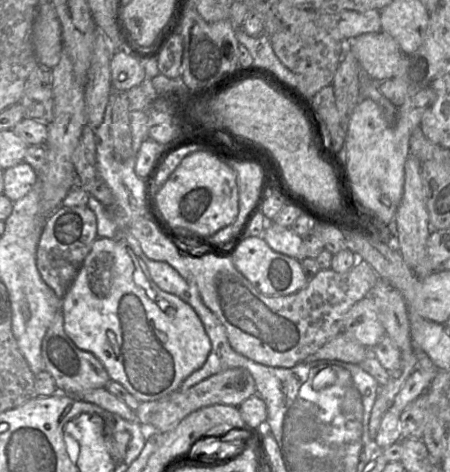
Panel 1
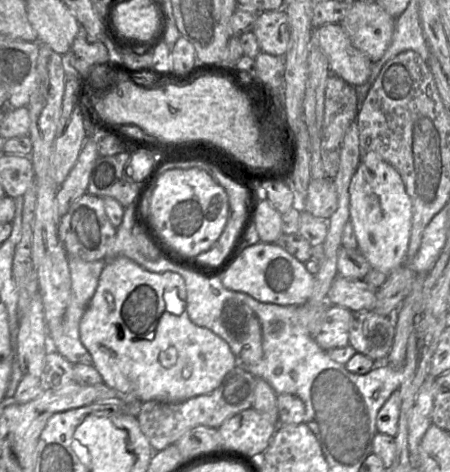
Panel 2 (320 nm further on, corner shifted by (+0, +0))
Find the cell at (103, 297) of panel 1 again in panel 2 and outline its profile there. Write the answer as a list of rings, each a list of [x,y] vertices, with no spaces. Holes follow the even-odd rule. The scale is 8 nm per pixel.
[[[117,257],[108,261],[98,280],[96,291],[81,318],[79,325],[80,340],[92,356],[92,365],[103,378],[103,383],[125,394],[137,397],[141,402],[183,402],[190,398],[208,394],[215,390],[229,371],[236,366],[236,359],[229,345],[221,337],[207,328],[195,325],[186,311],[186,287],[183,278],[174,272],[150,272],[126,257]]]

